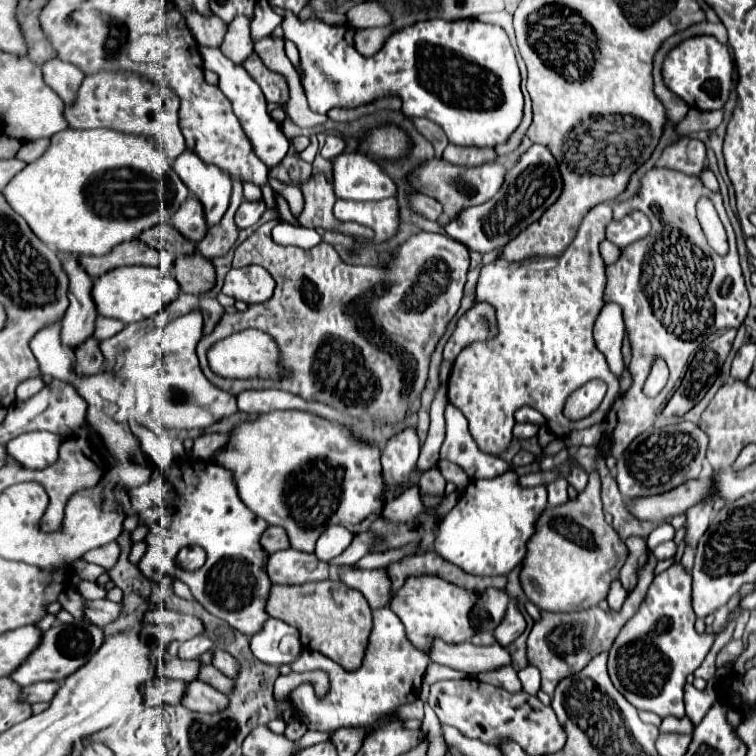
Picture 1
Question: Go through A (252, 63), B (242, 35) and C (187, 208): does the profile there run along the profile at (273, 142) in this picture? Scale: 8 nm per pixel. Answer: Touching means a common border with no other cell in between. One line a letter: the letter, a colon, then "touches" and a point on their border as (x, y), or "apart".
A: touches (255, 81)
B: touches (228, 57)
C: apart

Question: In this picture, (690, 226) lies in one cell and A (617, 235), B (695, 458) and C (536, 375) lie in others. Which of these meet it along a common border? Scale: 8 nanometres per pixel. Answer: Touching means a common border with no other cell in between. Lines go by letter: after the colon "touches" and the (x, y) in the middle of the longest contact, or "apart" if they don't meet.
A: touches (648, 220)
B: touches (631, 442)
C: touches (598, 423)

